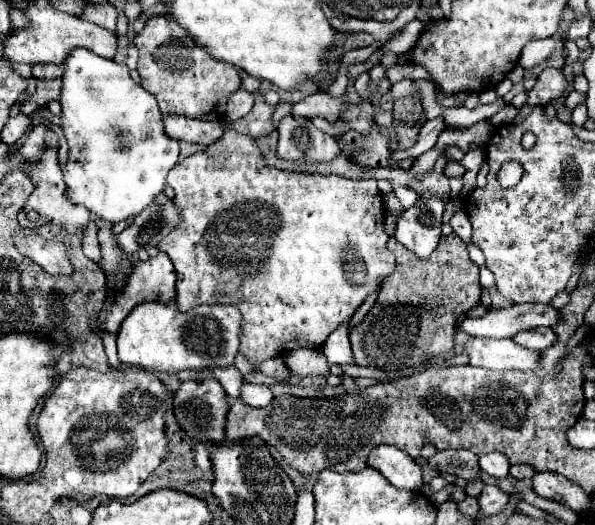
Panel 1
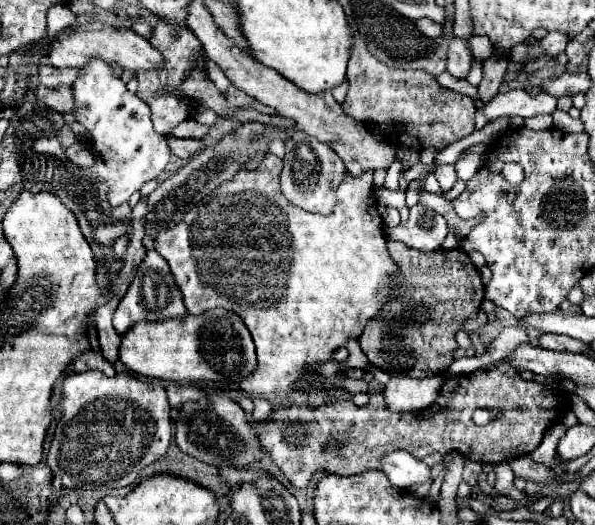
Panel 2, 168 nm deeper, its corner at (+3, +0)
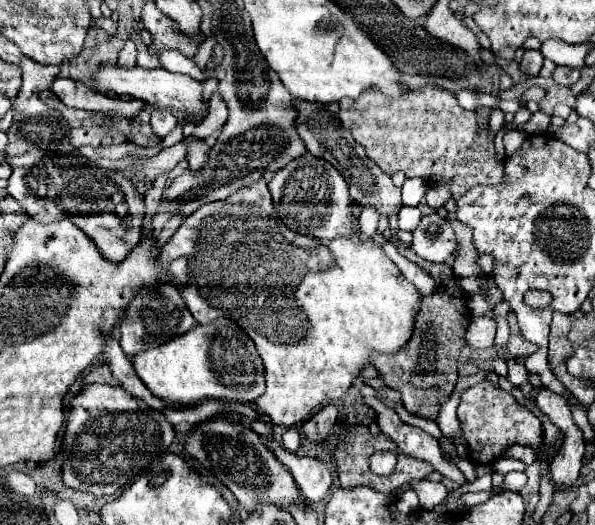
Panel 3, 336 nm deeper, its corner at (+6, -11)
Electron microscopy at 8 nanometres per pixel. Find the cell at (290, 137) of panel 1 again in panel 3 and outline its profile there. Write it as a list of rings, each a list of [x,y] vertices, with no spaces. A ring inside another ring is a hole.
[[[306,152],[298,160],[292,160],[286,168],[278,170],[268,184],[278,218],[294,232],[306,234],[318,240],[334,240],[338,236],[348,238],[354,232],[354,218],[350,214],[350,194],[346,180],[336,168]]]

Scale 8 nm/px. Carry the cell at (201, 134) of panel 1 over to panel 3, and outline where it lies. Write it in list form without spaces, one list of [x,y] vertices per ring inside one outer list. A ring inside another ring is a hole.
[[[194,140],[188,144],[188,170],[192,172],[198,172],[206,166],[206,160],[208,160],[208,152],[210,148],[206,146],[206,142],[202,140]]]

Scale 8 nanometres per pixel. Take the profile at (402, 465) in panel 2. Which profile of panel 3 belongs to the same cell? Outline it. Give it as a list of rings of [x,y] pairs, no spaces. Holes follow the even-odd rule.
[[[414,480],[412,488],[416,490],[418,498],[420,498],[420,506],[424,508],[432,508],[436,504],[442,504],[448,496],[448,490],[442,482],[430,482],[430,480]]]

